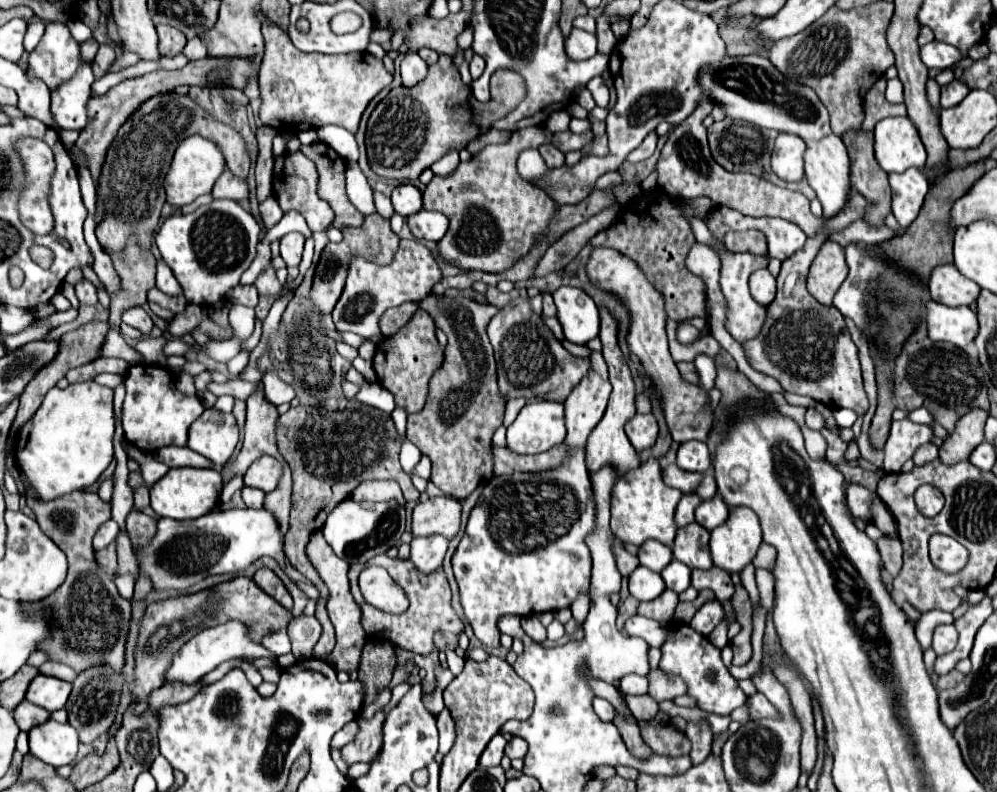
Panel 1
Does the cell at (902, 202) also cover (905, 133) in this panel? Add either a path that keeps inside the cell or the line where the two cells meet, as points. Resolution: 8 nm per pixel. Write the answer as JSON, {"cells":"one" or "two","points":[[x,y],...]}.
{"cells":"two","points":[[889,174],[903,173],[903,171],[906,171],[911,167],[916,167],[917,169],[924,171]]}

